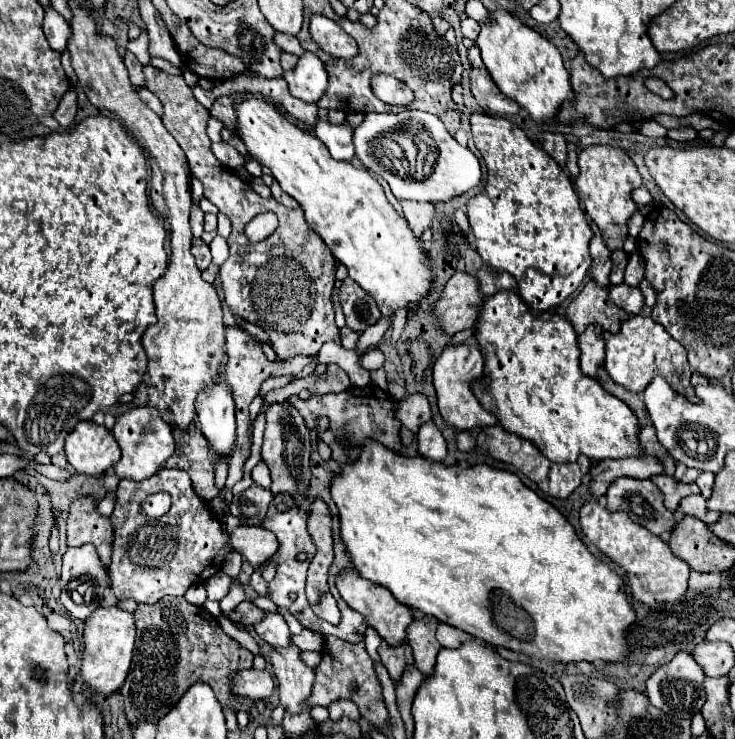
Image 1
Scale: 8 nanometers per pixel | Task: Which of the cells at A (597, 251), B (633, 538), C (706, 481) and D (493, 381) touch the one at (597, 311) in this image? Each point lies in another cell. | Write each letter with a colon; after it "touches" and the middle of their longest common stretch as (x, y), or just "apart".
A: touches (599, 285)
B: apart
C: apart
D: touches (572, 325)

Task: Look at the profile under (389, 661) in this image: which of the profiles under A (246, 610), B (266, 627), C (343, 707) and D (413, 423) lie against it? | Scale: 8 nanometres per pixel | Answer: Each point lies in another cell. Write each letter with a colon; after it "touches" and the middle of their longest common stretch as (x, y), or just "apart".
A: apart
B: apart
C: apart
D: apart

